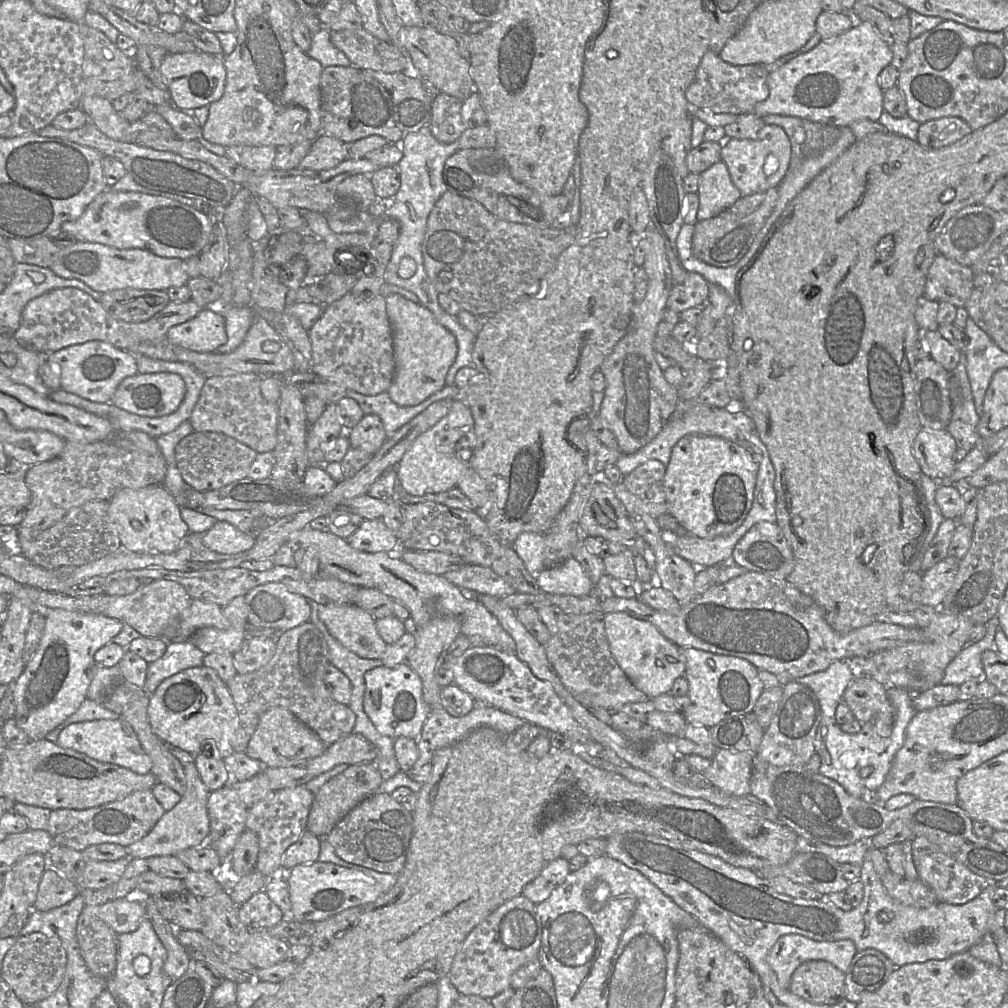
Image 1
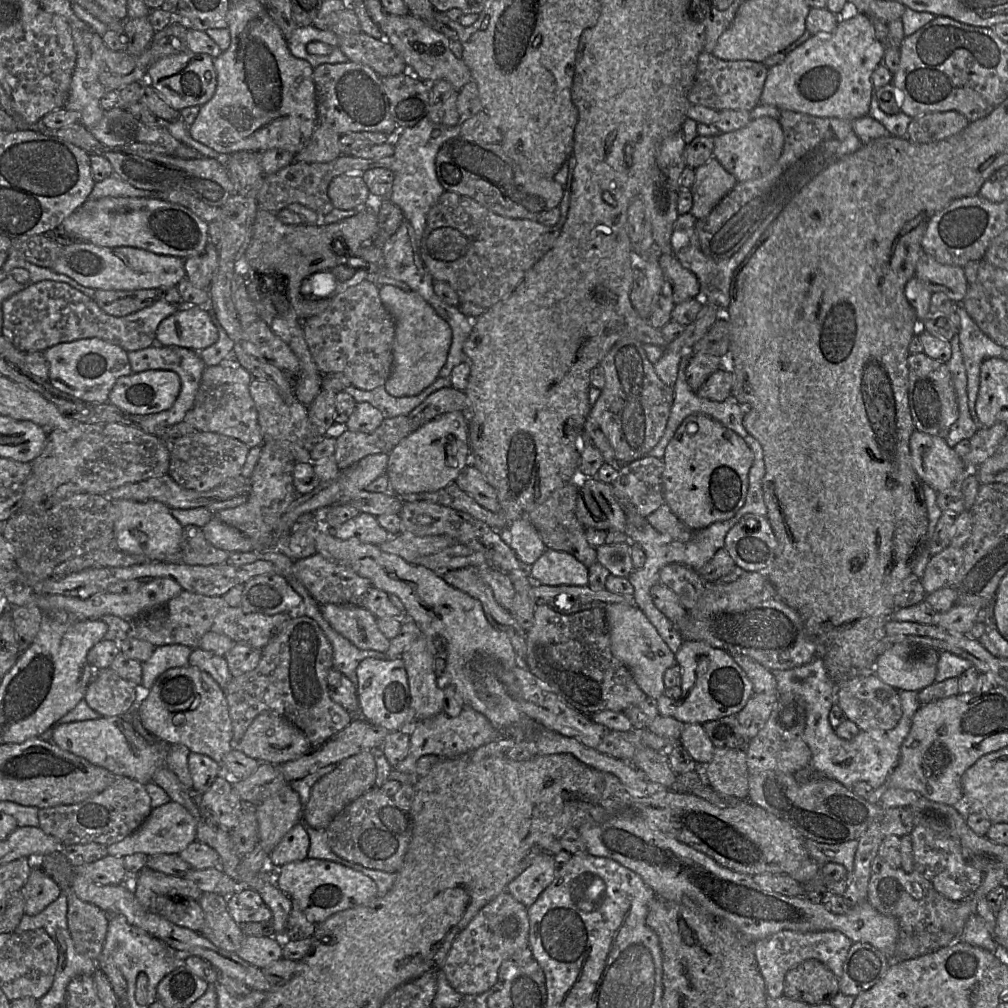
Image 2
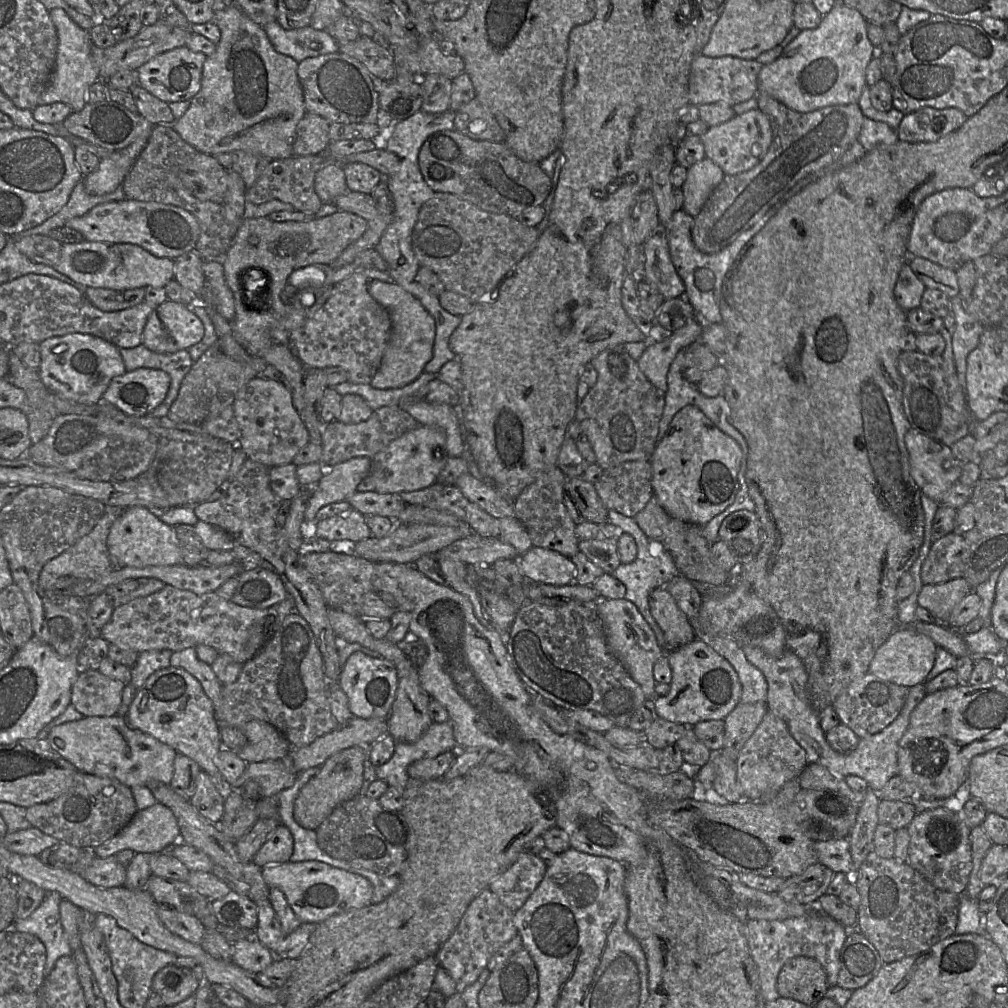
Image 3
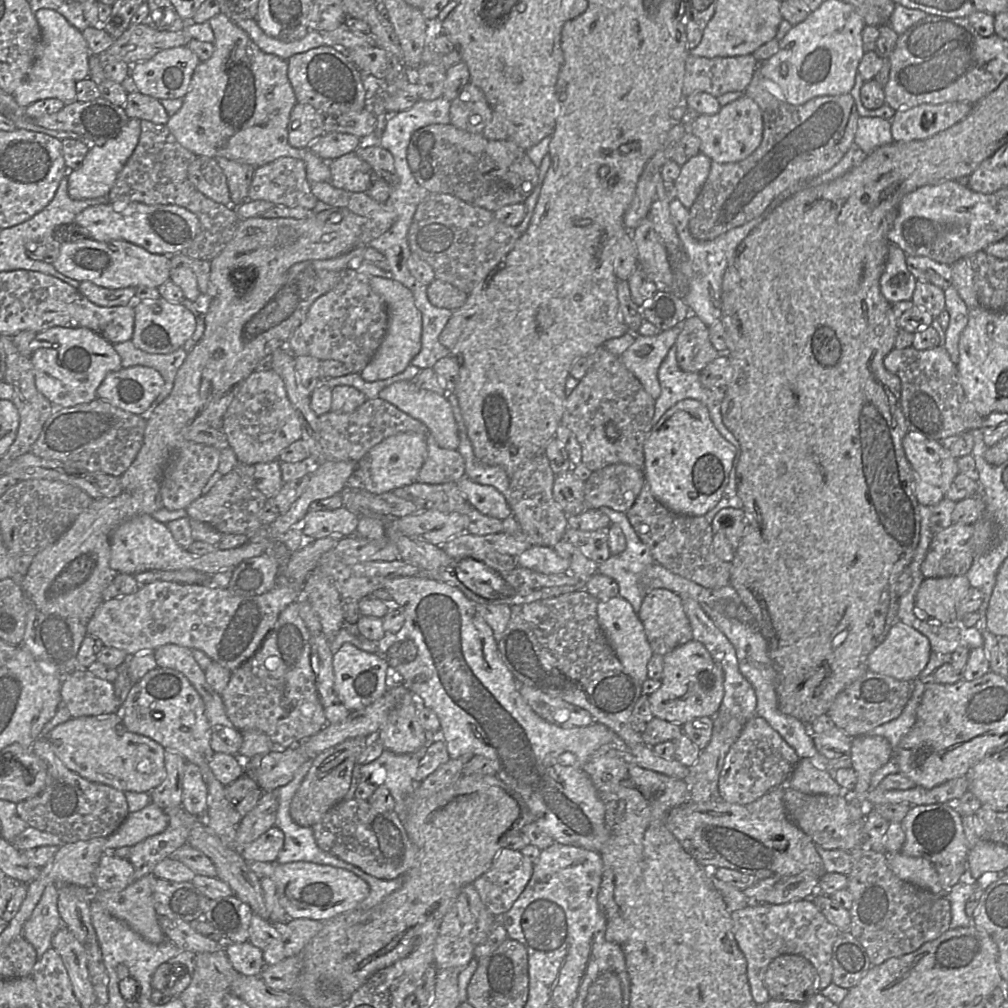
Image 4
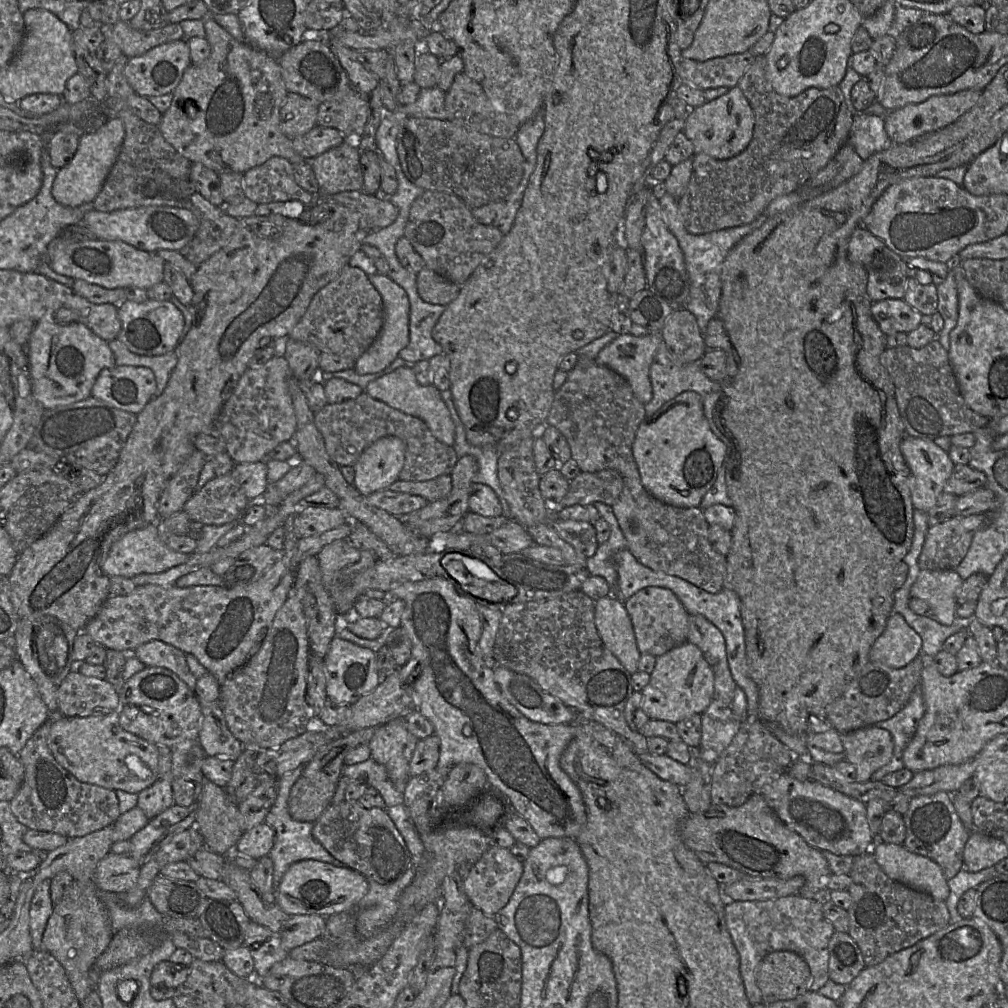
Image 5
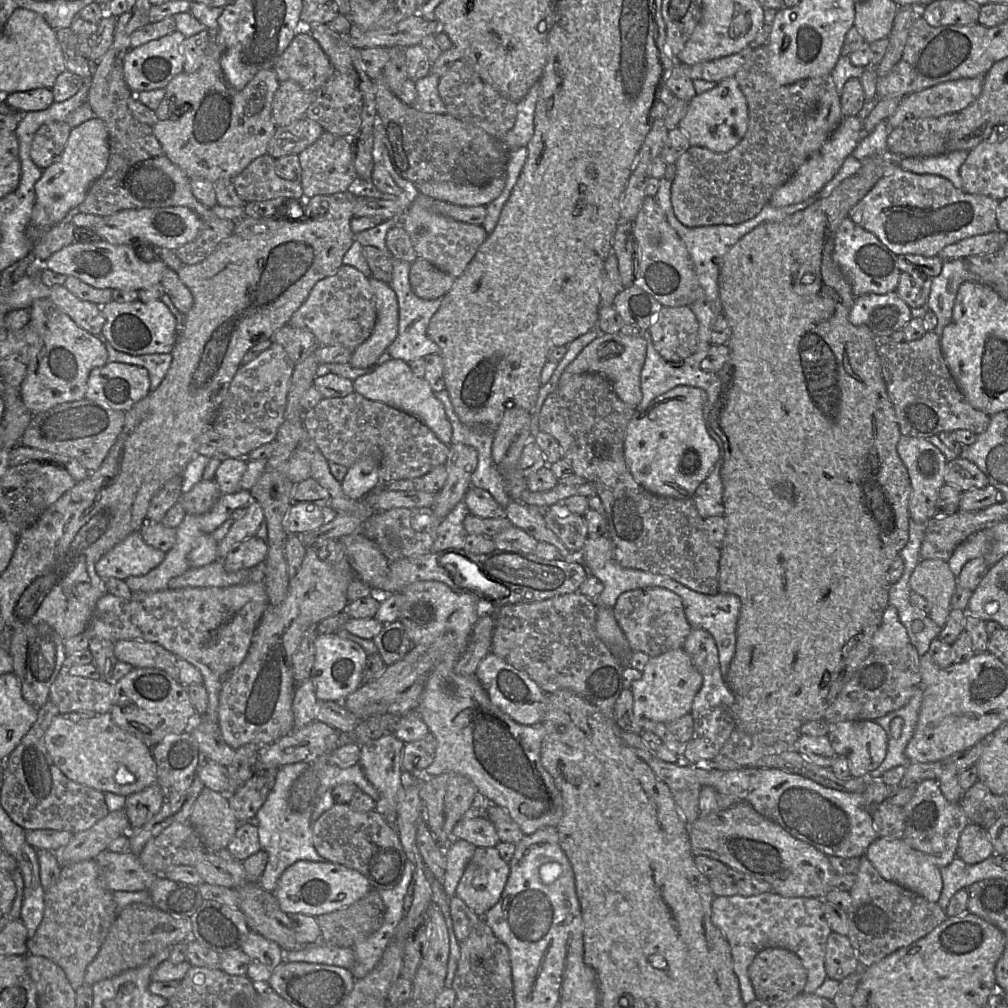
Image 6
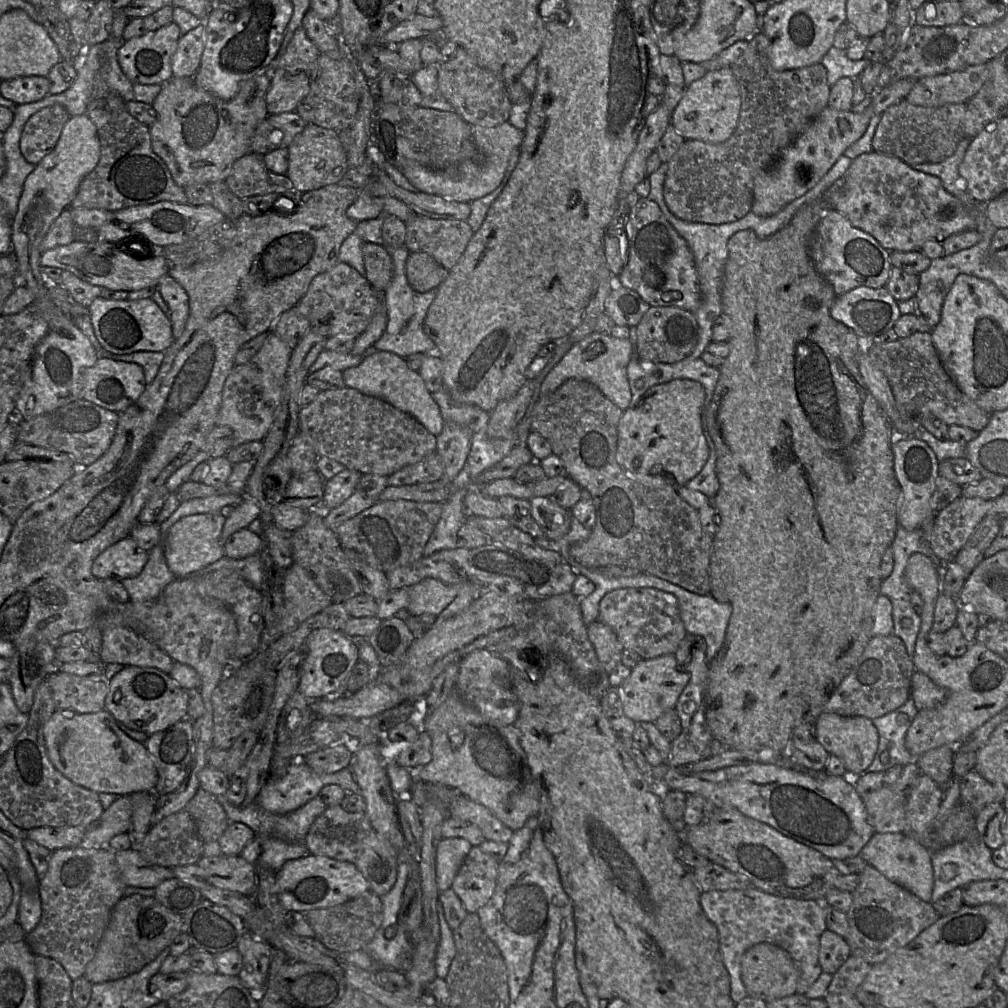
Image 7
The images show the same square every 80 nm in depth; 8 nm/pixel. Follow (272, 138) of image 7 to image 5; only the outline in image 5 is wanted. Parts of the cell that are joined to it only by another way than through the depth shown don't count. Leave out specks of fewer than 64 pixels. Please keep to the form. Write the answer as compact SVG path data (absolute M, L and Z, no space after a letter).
M316 125L304 135L291 139L292 147L305 159L311 159L341 145L346 137L334 128Z

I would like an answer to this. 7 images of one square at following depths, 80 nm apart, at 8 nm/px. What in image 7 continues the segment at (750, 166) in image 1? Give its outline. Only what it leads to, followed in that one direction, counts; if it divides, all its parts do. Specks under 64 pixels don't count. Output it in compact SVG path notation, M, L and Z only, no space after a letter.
M732 66L711 70L686 86L683 97L671 113L671 125L685 140L721 143L735 131L740 109L740 88Z

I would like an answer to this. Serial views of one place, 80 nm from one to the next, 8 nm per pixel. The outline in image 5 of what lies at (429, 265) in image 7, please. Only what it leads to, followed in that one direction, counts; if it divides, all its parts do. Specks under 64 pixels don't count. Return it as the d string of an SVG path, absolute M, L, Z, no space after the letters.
M428 267L416 275L417 290L423 301L447 306L454 301L460 292L460 286L444 278Z

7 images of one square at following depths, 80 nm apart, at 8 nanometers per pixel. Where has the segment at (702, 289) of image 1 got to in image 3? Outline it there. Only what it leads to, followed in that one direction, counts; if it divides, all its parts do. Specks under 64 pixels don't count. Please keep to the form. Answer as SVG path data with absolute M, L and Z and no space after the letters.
M664 230L654 232L642 245L644 255L642 275L665 298L684 298L685 285L669 254Z

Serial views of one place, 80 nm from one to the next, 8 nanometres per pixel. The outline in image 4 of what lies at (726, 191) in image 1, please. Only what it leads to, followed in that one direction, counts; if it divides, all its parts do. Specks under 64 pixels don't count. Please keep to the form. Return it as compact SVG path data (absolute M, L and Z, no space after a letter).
M702 153L690 158L683 166L674 182L678 199L686 209L690 209L709 175L712 160Z

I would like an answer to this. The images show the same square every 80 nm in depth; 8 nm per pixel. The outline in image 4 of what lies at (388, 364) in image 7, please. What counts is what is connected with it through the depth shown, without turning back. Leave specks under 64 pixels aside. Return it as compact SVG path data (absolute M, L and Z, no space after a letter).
M399 380L383 388L379 397L413 418L423 422L442 448L458 450L460 439L457 422L448 399L436 392L420 388L415 381Z

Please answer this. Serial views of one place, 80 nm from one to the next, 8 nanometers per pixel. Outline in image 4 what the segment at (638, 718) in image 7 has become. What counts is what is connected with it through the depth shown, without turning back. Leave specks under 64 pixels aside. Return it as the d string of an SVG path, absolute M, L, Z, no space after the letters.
M691 640L663 656L663 662L661 686L648 696L653 716L681 727L695 718L713 718L723 699L724 676L705 646Z

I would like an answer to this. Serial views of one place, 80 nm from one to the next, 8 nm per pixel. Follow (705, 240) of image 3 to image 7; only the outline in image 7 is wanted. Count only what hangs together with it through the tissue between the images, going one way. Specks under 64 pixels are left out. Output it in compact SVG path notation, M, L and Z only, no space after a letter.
M762 29L748 40L747 50L732 65L741 95L737 127L724 142L685 140L669 160L664 199L669 210L687 222L722 224L741 219L751 211L754 177L800 135L826 107L831 86L827 69L816 63L777 71L770 61L770 40Z

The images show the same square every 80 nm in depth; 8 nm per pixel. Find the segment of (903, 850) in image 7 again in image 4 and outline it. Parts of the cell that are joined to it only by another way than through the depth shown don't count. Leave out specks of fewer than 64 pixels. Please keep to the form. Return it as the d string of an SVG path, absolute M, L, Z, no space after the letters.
M901 852L886 853L887 861L896 876L934 894L946 894L934 865L921 857L905 856Z

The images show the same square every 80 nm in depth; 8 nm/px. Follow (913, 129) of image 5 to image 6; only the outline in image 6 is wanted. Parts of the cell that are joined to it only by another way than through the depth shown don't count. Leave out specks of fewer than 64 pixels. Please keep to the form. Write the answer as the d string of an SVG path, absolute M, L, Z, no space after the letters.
M984 76L962 78L913 92L886 119L889 130L919 118L959 112L979 97L983 83Z

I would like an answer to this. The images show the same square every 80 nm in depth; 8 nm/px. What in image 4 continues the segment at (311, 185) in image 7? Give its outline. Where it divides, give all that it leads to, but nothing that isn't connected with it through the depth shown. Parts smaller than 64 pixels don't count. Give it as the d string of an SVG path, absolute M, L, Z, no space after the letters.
M356 152L328 161L331 171L330 184L349 192L366 192L374 173L372 167L359 158Z

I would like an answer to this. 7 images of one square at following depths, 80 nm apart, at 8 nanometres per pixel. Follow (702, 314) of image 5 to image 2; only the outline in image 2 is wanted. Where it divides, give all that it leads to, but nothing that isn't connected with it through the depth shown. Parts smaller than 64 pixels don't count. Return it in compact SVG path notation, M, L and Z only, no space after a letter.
M690 213L678 215L671 235L671 246L673 255L680 264L698 279L700 284L699 297L707 303L717 306L720 312L725 311L730 303L730 283L733 273L747 256L742 249L733 254L729 259L716 262L705 256L699 248L699 240L695 231L696 219Z

